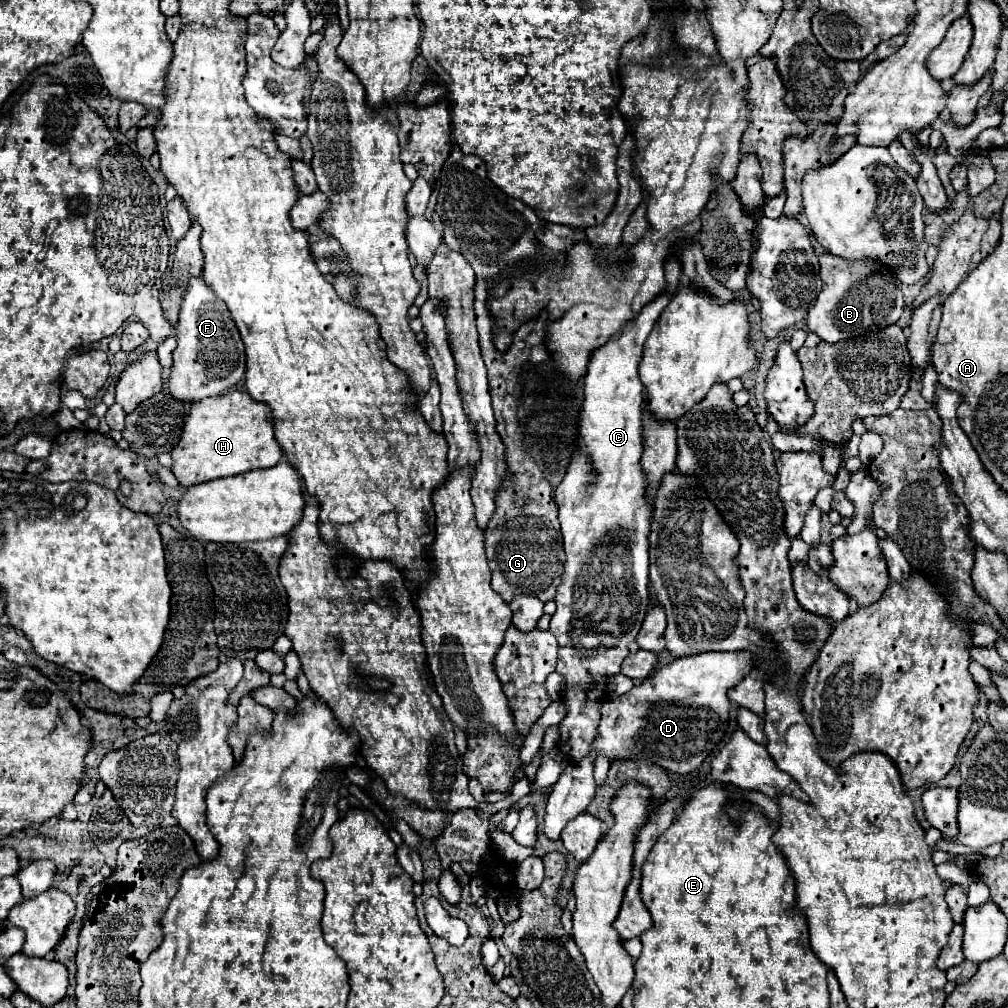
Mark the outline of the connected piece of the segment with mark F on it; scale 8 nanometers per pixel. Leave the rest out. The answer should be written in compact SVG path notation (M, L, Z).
M200 277L188 283L188 293L176 325L178 345L172 351L172 367L168 377L170 395L184 403L196 403L206 397L222 395L232 389L246 373L246 353L240 333L230 317L224 301L214 297Z

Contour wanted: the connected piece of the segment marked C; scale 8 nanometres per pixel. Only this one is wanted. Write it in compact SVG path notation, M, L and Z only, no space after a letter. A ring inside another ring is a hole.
M674 251L664 261L664 273L666 273L666 289L658 293L652 303L648 303L634 319L626 321L626 325L614 333L602 347L594 349L590 355L588 371L584 375L586 387L584 387L584 403L582 403L582 415L580 415L580 449L572 457L568 465L568 473L564 475L562 483L554 491L554 499L560 507L558 519L562 527L564 537L564 551L566 551L566 563L562 581L556 591L556 613L550 621L550 631L560 643L560 657L556 663L556 673L560 673L566 681L562 691L562 703L566 705L566 717L562 723L568 725L570 737L566 741L566 753L570 757L586 757L590 751L590 743L596 737L596 727L600 721L600 705L602 699L594 697L592 693L604 693L608 687L608 681L620 673L620 665L624 657L630 653L628 643L634 641L638 635L646 607L648 607L648 533L650 533L650 505L644 501L644 473L640 467L640 455L642 455L642 401L644 401L644 387L638 377L638 367L644 353L644 341L650 335L658 315L662 309L670 303L674 291L680 285L682 275L682 263L678 253ZM590 469L598 471L596 483L592 485ZM574 613L606 613L606 621L616 623L616 627L622 627L620 631L612 631L610 643L586 649L578 643L580 627L586 627L582 621L574 621Z

